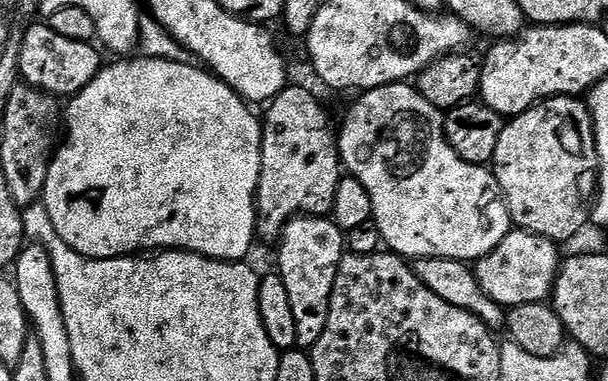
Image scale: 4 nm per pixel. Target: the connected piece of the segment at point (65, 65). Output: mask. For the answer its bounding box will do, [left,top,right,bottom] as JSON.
[19,24,105,99]

